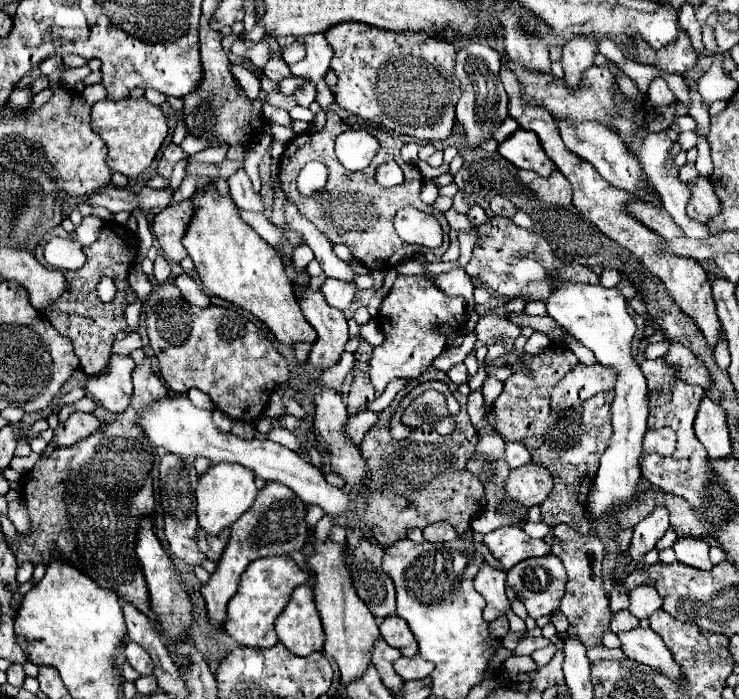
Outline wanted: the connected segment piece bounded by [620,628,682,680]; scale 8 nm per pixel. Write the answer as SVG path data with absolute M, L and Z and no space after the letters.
M634 628L630 632L622 632L620 640L622 640L622 650L630 660L650 666L652 670L672 680L682 680L680 666L676 664L672 652L654 630Z

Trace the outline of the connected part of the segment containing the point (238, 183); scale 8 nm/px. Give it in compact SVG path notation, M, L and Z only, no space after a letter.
M238 170L236 174L232 174L228 178L228 186L230 186L230 196L236 202L236 206L240 210L248 210L248 212L260 212L264 214L264 202L260 198L260 194L254 192L252 182L248 178L248 174L244 170Z

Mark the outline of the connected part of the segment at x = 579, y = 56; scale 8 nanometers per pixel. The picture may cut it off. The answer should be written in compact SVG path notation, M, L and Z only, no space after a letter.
M574 36L562 48L562 64L564 64L564 80L568 88L578 88L582 80L582 72L594 64L598 54L598 44L592 44L586 36Z

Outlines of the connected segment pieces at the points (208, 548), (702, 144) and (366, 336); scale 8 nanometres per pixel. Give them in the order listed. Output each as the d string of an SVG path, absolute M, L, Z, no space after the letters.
M198 530L198 548L206 554L208 560L212 562L218 562L224 548L226 548L226 542L228 542L228 530L224 530L220 536L208 536L204 534L202 530Z
M698 136L698 160L696 160L696 168L700 172L700 176L708 178L712 174L712 160L710 160L710 146L708 140L704 136Z
M374 320L360 326L360 336L362 336L362 340L366 340L372 346L380 346L384 342L384 334L382 334L380 326Z

